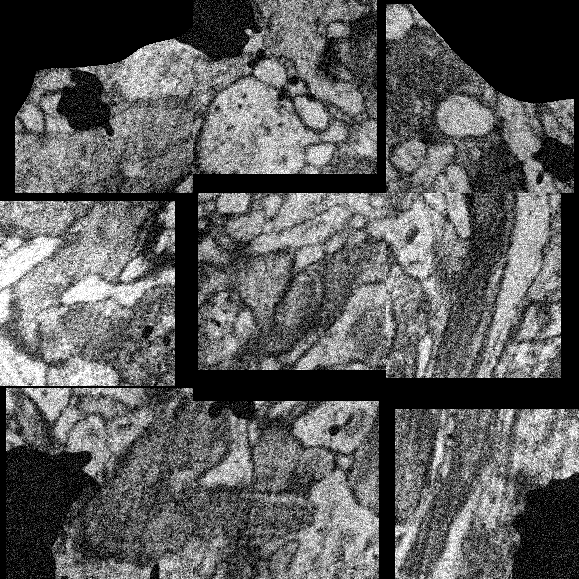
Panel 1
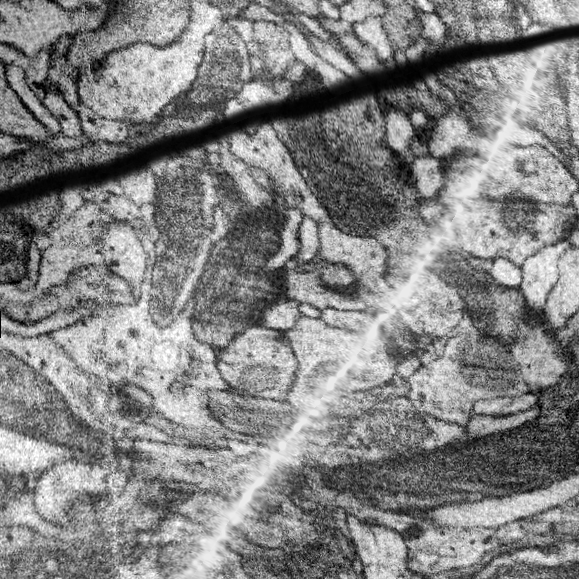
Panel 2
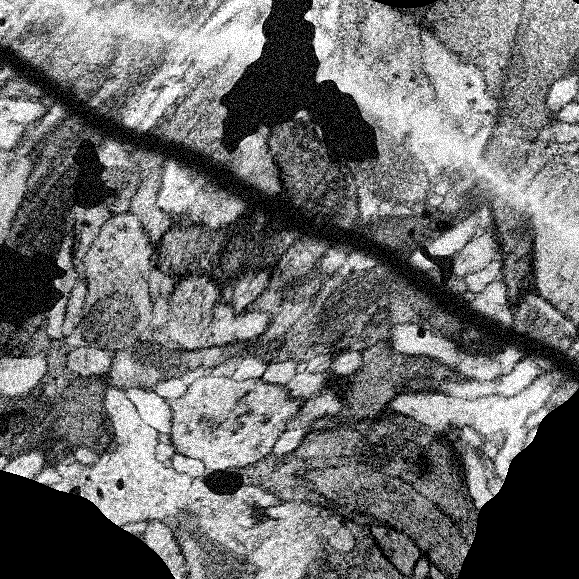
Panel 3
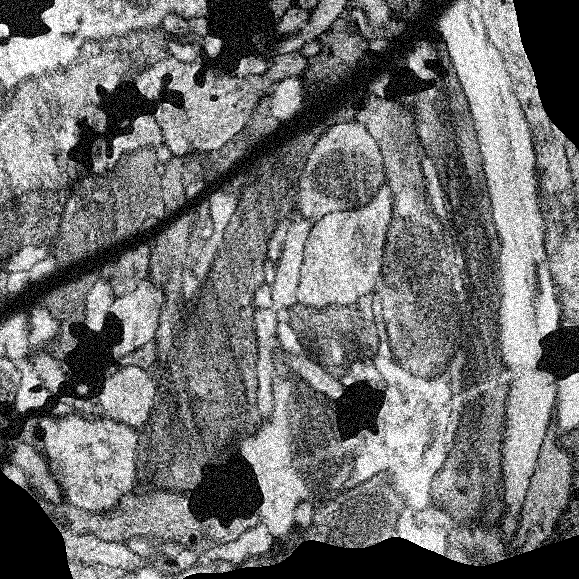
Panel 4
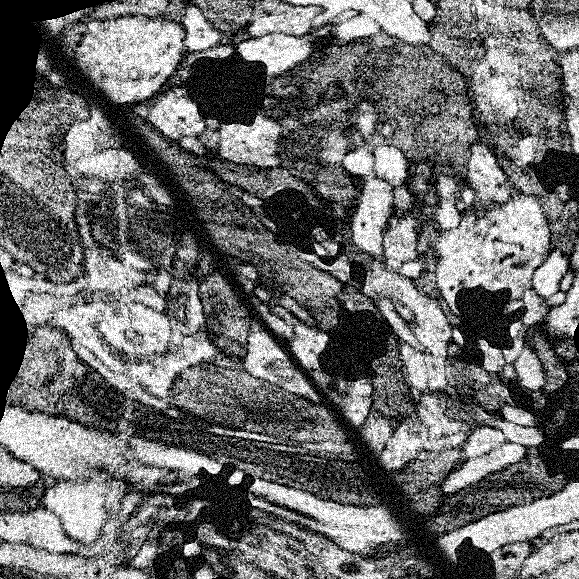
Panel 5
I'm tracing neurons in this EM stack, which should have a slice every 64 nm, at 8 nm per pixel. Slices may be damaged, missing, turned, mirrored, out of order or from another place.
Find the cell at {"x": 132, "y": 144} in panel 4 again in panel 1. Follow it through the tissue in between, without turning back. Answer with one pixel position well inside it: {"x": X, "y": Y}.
{"x": 187, "y": 187}

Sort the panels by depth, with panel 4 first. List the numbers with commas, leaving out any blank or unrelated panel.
4, 5, 1, 3, 2

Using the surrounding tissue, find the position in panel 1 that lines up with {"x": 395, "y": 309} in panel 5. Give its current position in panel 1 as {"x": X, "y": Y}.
{"x": 320, "y": 238}

